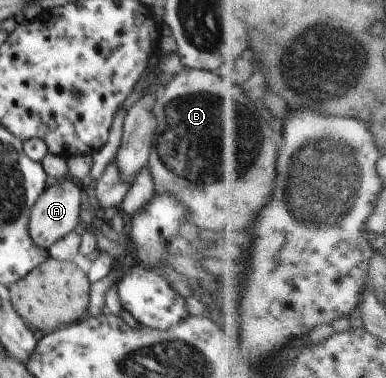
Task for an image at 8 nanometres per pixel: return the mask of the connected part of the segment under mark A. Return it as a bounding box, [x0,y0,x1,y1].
[29,178,81,250]

